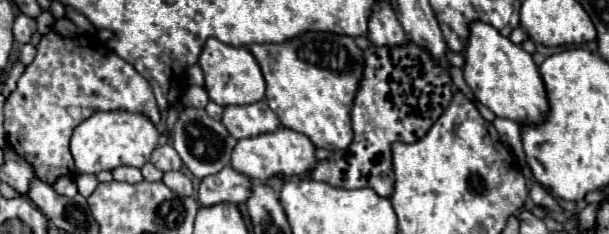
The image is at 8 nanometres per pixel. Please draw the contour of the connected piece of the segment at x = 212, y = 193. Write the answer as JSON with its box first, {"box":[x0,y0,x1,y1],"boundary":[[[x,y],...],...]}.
{"box":[198,166,254,206],"boundary":[[[226,166],[224,170],[220,170],[220,174],[212,174],[212,178],[200,180],[198,202],[202,206],[214,206],[218,202],[242,204],[250,198],[252,186],[254,186],[252,178]]]}

